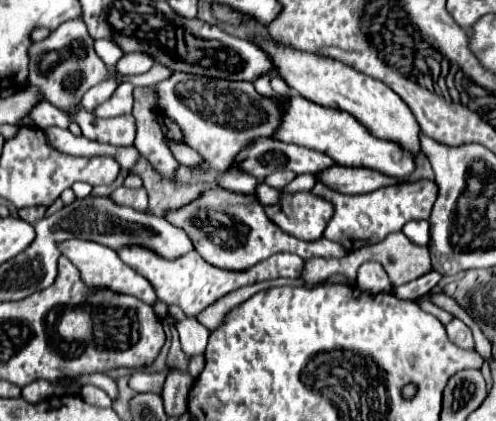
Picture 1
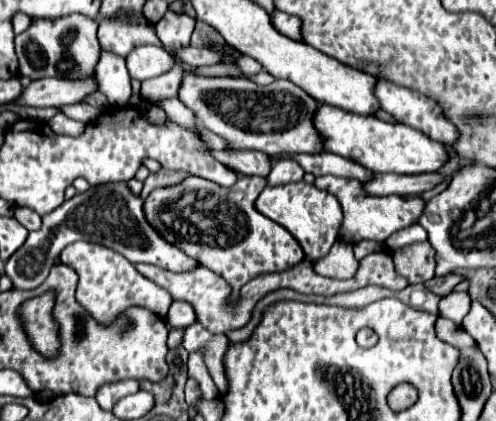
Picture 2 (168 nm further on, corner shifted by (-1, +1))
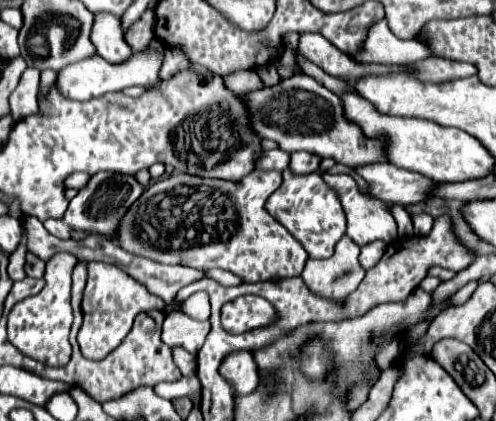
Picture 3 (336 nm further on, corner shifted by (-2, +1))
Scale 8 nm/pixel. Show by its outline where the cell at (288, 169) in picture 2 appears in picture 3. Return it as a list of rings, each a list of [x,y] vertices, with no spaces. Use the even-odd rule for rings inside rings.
[[[294,152],[290,156],[290,170],[294,174],[312,174],[318,170],[320,158],[310,152]]]

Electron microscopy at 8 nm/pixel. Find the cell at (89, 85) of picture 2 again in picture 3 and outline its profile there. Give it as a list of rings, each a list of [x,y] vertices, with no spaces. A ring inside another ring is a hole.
[[[162,50],[160,52],[136,52],[128,62],[122,64],[108,64],[98,54],[92,58],[86,58],[82,62],[70,64],[64,70],[60,70],[60,76],[56,78],[56,88],[64,98],[86,102],[90,98],[100,98],[106,92],[118,92],[128,86],[150,86],[158,82],[158,70],[162,66]]]

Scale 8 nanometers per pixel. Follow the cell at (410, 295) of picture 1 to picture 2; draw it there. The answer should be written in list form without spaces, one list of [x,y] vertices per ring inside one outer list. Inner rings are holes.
[[[447,274],[447,276],[443,276],[443,278],[431,278],[429,282],[425,283],[427,289],[431,290],[431,292],[435,292],[437,296],[447,296],[447,294],[451,294],[453,292],[453,288],[459,284],[459,282],[463,282],[465,280],[465,276],[459,276],[459,274]]]

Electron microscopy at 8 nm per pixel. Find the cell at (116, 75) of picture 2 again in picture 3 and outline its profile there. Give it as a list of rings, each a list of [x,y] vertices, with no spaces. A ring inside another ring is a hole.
[[[98,14],[94,18],[94,26],[92,26],[92,34],[90,34],[96,52],[106,58],[106,62],[110,64],[118,64],[118,62],[126,62],[126,58],[130,58],[130,54],[134,54],[130,50],[130,46],[126,44],[122,30],[120,30],[120,16],[114,14]]]

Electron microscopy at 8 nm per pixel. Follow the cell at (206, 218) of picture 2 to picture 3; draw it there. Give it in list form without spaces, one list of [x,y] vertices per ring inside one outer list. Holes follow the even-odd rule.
[[[254,170],[240,182],[226,180],[206,180],[190,174],[176,172],[166,180],[156,180],[144,194],[130,206],[122,218],[118,244],[138,256],[146,256],[160,264],[182,264],[190,268],[222,268],[232,266],[232,274],[240,276],[244,282],[262,282],[272,278],[292,278],[300,276],[304,262],[308,258],[302,244],[266,210],[266,198],[280,186],[282,176],[276,170]]]

